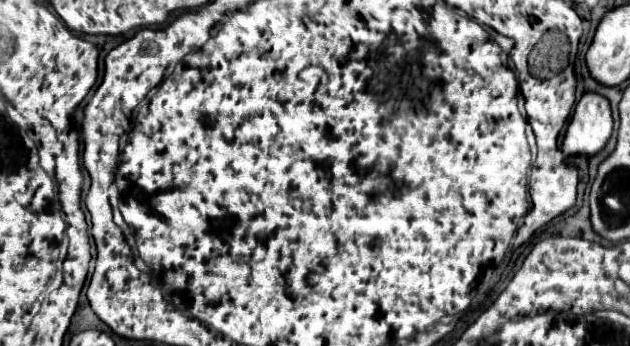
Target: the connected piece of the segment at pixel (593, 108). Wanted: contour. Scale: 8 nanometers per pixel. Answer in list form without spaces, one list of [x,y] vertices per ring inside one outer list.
[[[587,91],[571,115],[563,153],[567,155],[595,155],[603,149],[613,131],[613,117],[609,101],[595,91]]]

